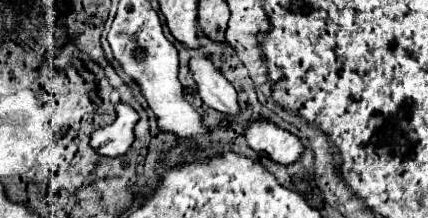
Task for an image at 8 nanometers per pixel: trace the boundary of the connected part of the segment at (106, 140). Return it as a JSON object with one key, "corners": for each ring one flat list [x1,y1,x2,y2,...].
{"corners":[[119,101,115,105,117,109,117,119,111,123,111,125,105,125,105,127,99,127,93,135,91,135,91,141,89,145,103,157,121,157,125,155,129,149,131,149,131,143,133,143,133,127,139,119,139,115,129,107,125,105,123,101]]}

